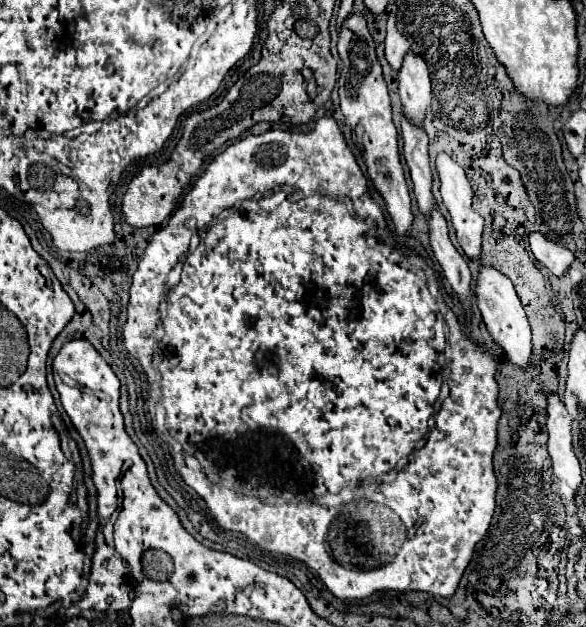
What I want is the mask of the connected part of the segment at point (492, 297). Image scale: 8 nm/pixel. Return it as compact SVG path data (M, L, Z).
M482 265L480 275L478 275L478 283L476 283L476 299L478 299L478 307L482 313L482 319L486 323L488 333L492 335L492 339L504 349L504 355L510 363L518 365L520 369L526 369L532 357L532 337L530 337L530 323L528 317L522 309L522 303L512 287L512 281L508 277L504 277L500 271L496 271L494 267Z

